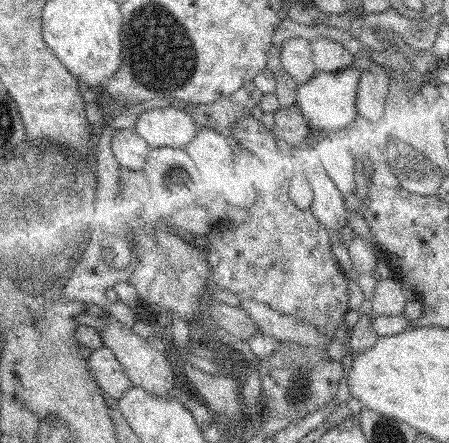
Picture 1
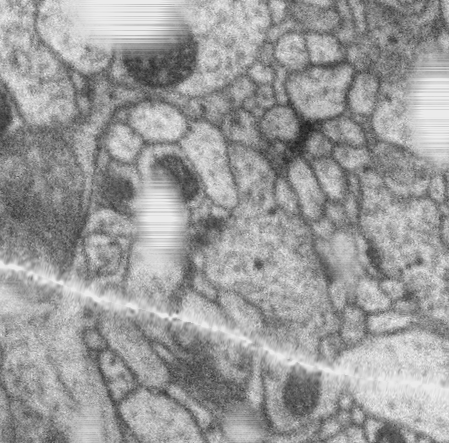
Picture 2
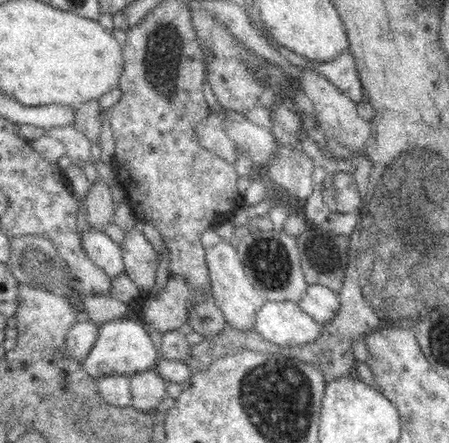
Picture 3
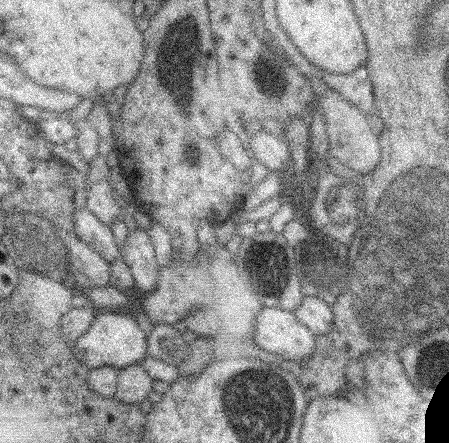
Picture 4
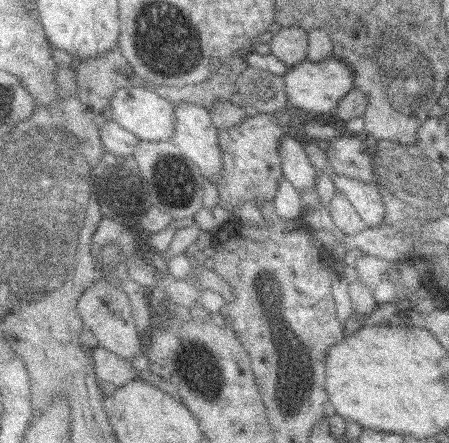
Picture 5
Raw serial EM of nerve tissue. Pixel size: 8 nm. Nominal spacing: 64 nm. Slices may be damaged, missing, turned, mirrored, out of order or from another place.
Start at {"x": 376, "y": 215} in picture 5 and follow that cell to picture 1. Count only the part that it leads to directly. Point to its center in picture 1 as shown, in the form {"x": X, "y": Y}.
{"x": 340, "y": 164}

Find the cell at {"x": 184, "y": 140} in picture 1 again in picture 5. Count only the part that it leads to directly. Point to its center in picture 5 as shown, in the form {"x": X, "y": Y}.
{"x": 151, "y": 115}

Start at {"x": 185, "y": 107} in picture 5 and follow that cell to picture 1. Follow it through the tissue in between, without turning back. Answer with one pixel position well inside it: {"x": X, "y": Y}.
{"x": 214, "y": 153}

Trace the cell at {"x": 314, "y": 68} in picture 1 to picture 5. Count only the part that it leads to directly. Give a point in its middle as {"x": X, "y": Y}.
{"x": 292, "y": 45}

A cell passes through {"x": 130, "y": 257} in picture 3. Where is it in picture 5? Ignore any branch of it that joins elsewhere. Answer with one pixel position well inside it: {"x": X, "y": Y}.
{"x": 299, "y": 171}

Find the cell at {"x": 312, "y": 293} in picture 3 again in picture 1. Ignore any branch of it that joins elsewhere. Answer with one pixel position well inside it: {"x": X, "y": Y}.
{"x": 131, "y": 149}

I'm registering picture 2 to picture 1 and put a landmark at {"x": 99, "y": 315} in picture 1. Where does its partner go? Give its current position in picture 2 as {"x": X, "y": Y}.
{"x": 102, "y": 317}

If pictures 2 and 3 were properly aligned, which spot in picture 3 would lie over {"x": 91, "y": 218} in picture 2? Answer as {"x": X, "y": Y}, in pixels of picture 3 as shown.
{"x": 349, "y": 227}

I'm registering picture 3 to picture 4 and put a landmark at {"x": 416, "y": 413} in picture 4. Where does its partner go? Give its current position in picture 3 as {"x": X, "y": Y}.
{"x": 435, "y": 393}

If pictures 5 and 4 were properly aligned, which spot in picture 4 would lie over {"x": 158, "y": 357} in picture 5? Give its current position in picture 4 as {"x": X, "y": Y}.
{"x": 308, "y": 96}

